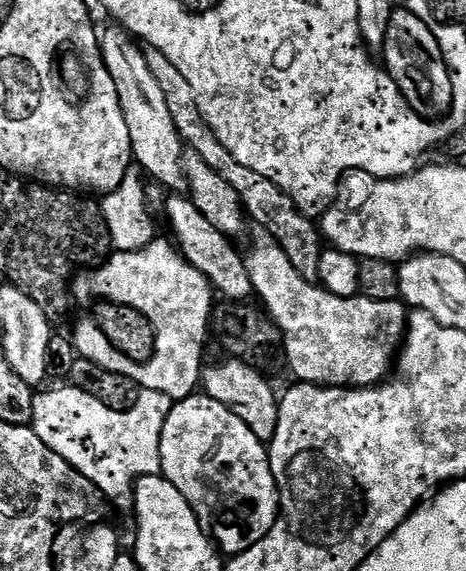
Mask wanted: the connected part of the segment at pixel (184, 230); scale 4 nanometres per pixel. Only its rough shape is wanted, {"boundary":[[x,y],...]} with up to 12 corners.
{"boundary":[[186,196],[166,218],[181,254],[223,299],[254,294],[245,257]]}

